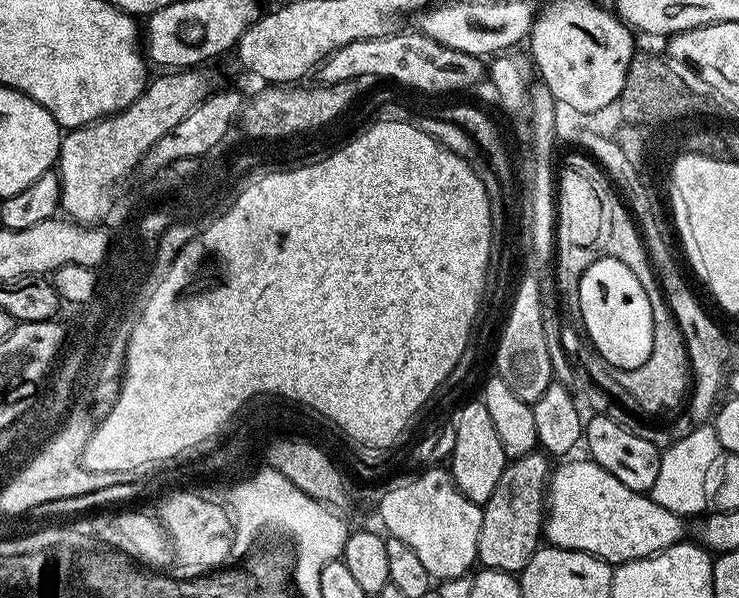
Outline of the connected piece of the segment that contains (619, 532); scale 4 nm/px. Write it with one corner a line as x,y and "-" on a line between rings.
591,458
565,459
551,469
546,485
546,515
542,536
553,548
585,552
619,566
665,552
685,539
685,517
658,506
651,495
622,486
614,474
598,466

